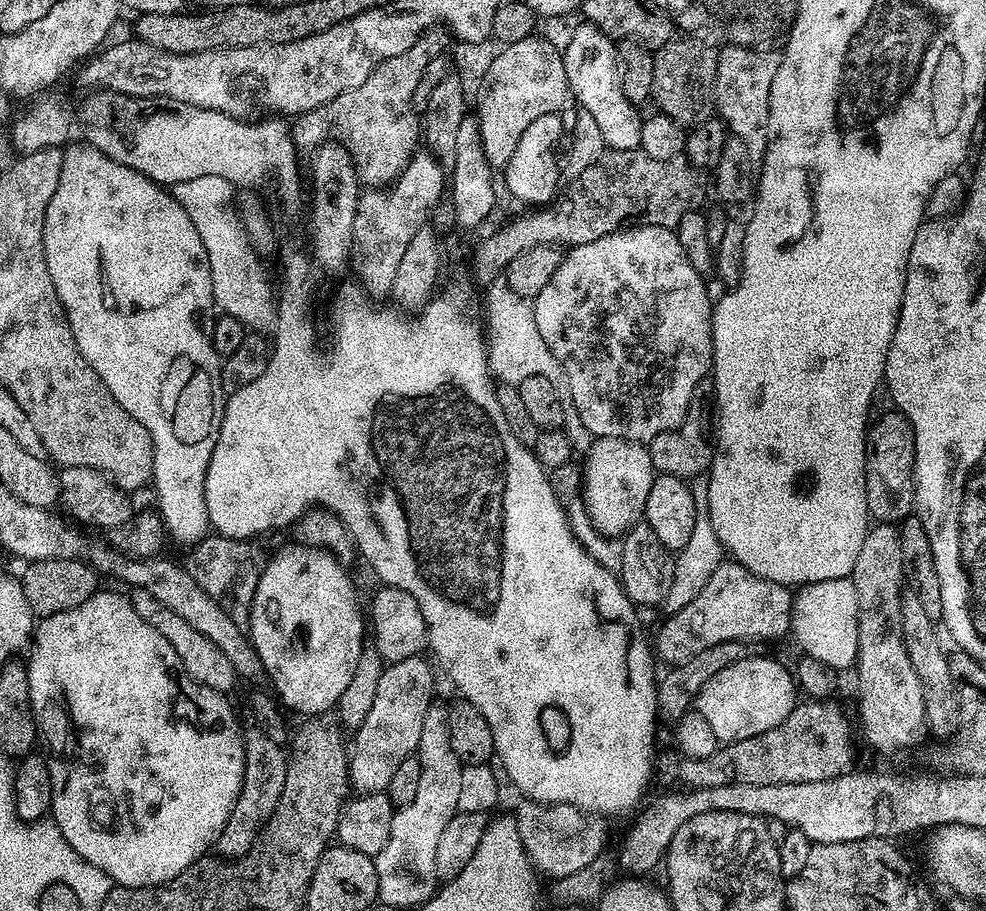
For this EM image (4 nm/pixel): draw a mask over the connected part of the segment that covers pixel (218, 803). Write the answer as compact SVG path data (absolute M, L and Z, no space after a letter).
M97 591L95 596L82 602L82 606L74 606L74 610L46 616L39 621L31 645L32 661L26 664L30 702L39 735L43 743L44 740L48 743L48 769L52 783L51 819L62 830L66 842L70 842L70 846L74 846L74 850L78 850L78 854L90 862L90 866L98 866L102 874L109 876L113 885L151 888L154 884L164 884L185 872L195 860L207 853L204 852L207 848L211 849L215 845L222 834L230 818L230 810L234 810L244 778L244 733L242 724L236 721L235 710L228 705L229 697L225 693L210 690L210 686L202 686L185 672L178 654L174 654L174 646L170 646L170 642L166 642L166 638L162 638L162 634L158 634L150 622L142 622L142 618L138 618L138 610L134 610L127 595L119 596L116 592L104 591Z

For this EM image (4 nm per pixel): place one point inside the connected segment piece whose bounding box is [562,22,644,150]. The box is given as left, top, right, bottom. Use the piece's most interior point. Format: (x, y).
(593, 69)

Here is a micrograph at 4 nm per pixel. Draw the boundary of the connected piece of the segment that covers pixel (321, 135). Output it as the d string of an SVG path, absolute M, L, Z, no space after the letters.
M444 30L423 32L414 42L414 46L410 46L410 50L406 50L406 54L398 54L394 58L383 60L362 86L358 86L354 90L346 90L342 94L338 94L338 98L295 117L291 121L290 131L297 149L315 150L321 144L336 139L352 155L356 176L361 185L372 190L380 190L391 184L393 180L397 180L422 144L422 116L414 102L414 90L418 90L422 70L426 70L426 66L430 66L430 62L434 62L434 58L443 56L449 51L447 49L448 40L450 41L449 33Z

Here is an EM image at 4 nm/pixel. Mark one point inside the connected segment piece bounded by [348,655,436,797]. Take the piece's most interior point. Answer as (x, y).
(391, 733)

